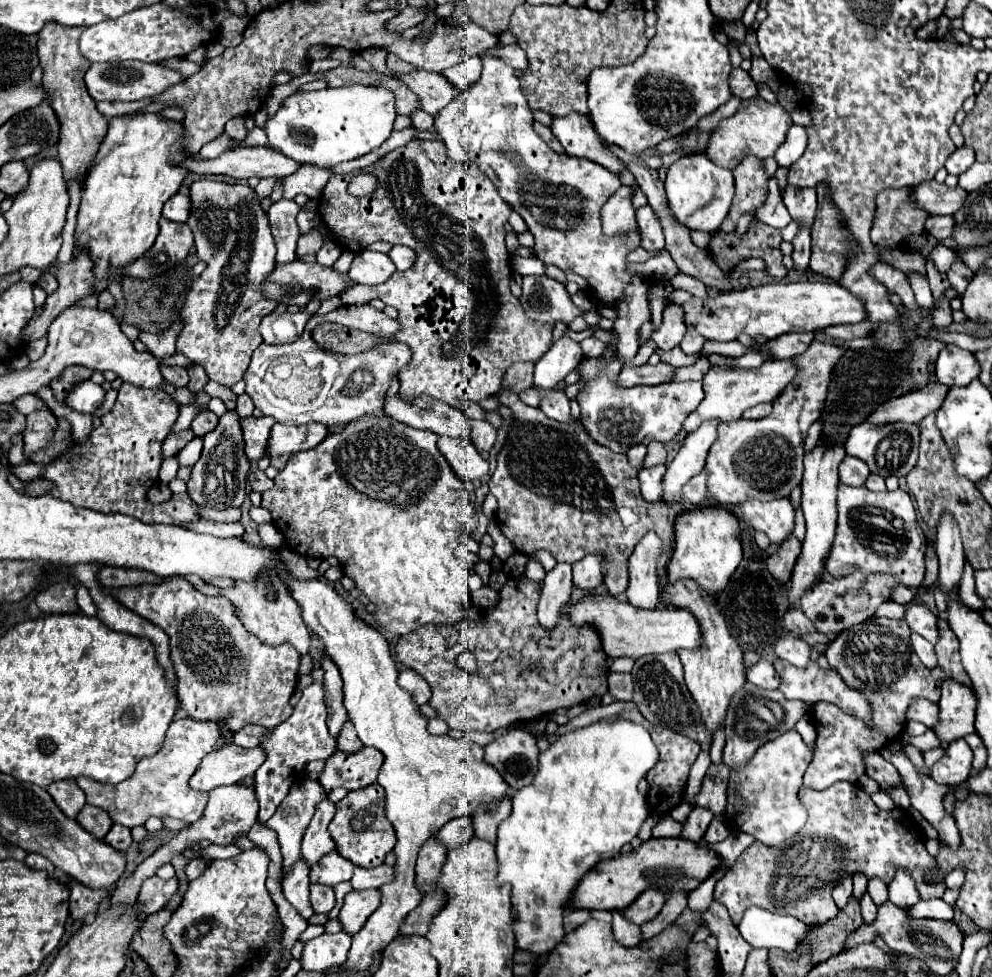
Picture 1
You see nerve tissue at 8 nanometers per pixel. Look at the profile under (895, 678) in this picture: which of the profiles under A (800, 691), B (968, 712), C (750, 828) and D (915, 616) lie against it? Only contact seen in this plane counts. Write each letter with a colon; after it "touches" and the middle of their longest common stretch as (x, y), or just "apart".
A: touches (842, 709)
B: touches (954, 680)
C: touches (808, 766)
D: touches (937, 631)

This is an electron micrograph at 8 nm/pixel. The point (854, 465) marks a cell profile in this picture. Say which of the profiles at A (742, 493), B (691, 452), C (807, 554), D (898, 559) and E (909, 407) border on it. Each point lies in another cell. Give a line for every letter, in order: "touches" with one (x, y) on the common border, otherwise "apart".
A: apart
B: apart
C: touches (838, 467)
D: touches (850, 484)
E: apart

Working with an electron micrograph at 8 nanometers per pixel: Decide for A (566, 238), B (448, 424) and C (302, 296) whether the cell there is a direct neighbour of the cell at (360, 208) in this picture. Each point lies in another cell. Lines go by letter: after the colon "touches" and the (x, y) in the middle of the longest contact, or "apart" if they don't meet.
A: touches (480, 170)
B: touches (431, 397)
C: touches (346, 289)

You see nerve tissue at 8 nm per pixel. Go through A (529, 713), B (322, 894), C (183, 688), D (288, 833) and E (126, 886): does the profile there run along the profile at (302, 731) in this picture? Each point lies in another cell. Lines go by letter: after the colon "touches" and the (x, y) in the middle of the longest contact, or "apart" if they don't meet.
A: apart
B: apart
C: touches (283, 720)
D: touches (284, 797)
E: touches (257, 803)

